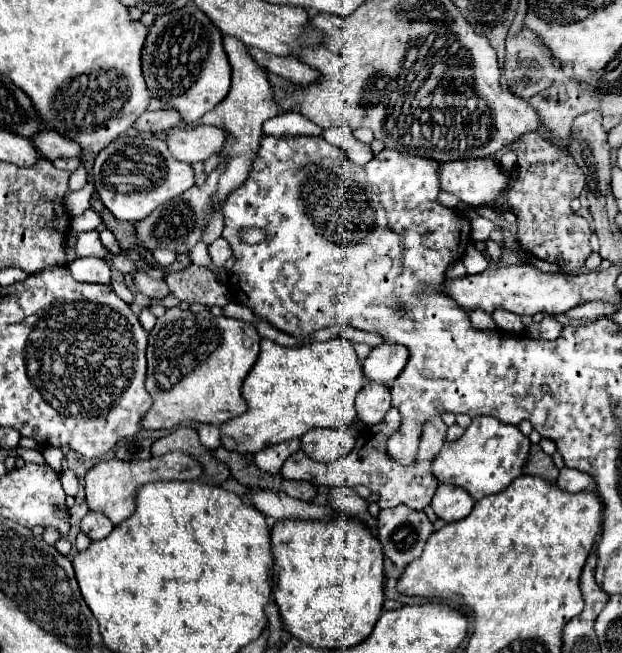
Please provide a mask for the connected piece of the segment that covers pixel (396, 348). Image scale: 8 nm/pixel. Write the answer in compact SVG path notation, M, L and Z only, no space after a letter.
M380 344L376 346L370 356L362 362L364 376L370 382L390 384L406 366L408 350L400 344Z

